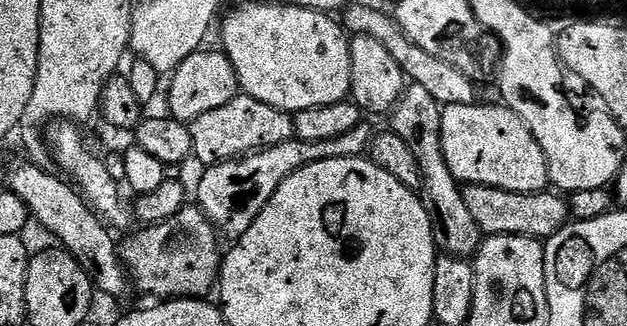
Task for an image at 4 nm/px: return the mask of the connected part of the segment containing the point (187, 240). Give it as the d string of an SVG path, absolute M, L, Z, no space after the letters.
M186 205L174 217L161 223L145 226L144 231L129 237L122 243L122 262L130 276L131 282L144 295L153 295L153 300L167 301L169 299L199 299L211 296L220 277L220 264L222 262L222 247L220 251L221 236L216 226L210 222L200 210L199 206Z

